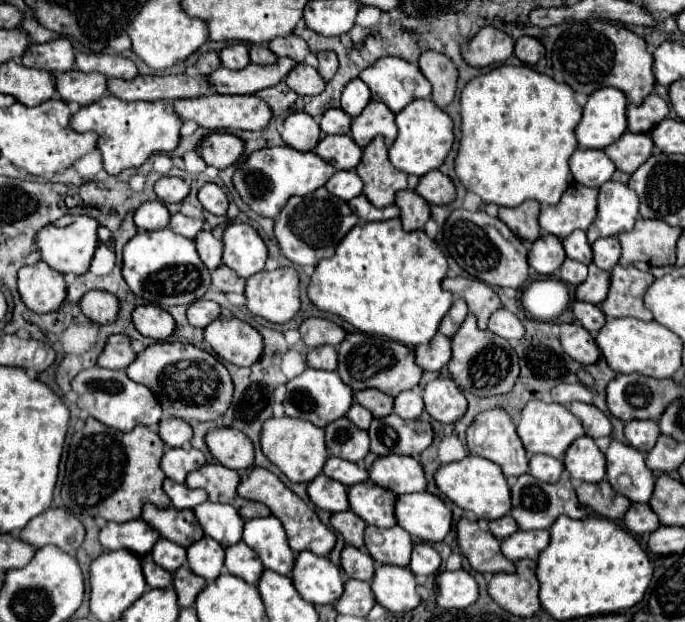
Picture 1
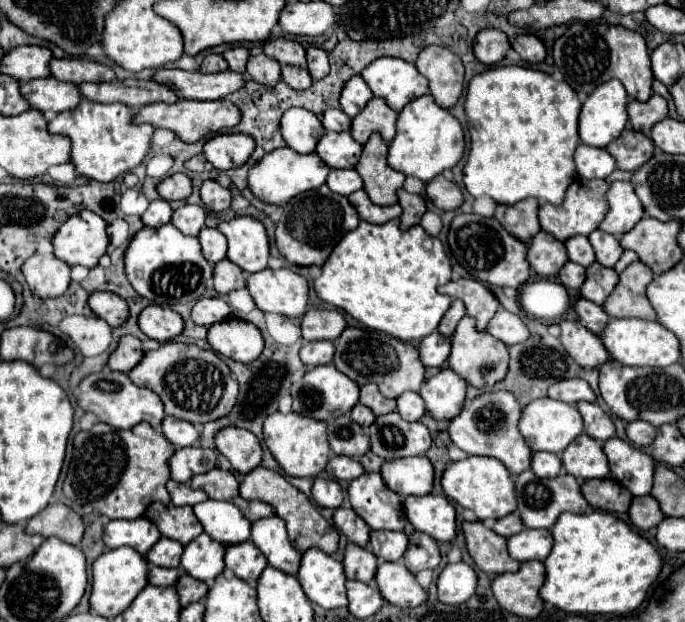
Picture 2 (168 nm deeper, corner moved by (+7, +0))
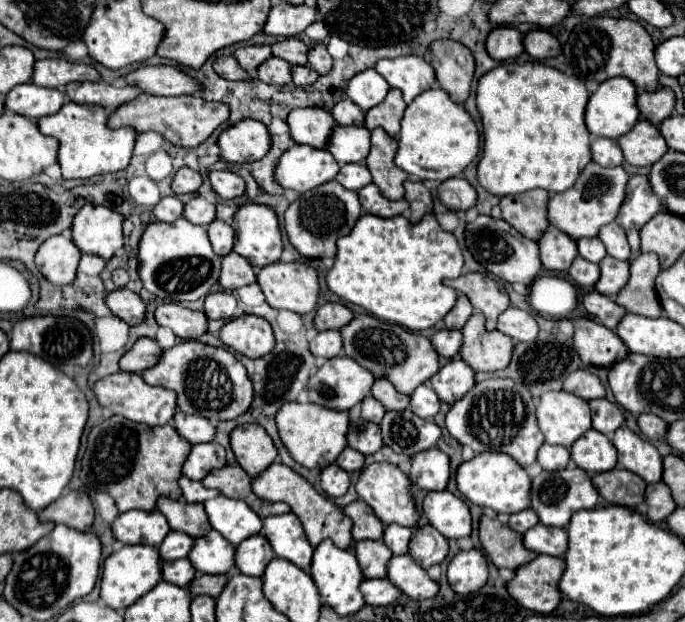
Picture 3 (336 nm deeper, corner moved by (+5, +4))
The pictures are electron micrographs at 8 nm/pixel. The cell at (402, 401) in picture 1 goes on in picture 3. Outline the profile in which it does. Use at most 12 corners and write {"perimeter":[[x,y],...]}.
{"perimeter":[[420,385],[412,393],[410,409],[430,419],[440,411],[432,387]]}

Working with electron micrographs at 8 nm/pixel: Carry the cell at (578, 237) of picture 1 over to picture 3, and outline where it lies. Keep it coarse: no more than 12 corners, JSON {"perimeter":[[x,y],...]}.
{"perimeter":[[580,239],[580,257],[600,263],[608,253],[604,243]]}

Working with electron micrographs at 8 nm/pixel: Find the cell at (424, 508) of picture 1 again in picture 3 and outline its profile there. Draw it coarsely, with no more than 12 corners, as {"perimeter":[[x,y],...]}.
{"perimeter":[[432,491],[424,515],[446,539],[472,533],[468,505]]}

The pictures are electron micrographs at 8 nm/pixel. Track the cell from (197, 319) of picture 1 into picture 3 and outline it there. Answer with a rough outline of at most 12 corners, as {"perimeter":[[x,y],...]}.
{"perimeter":[[210,293],[208,319],[232,319],[238,311],[234,293]]}

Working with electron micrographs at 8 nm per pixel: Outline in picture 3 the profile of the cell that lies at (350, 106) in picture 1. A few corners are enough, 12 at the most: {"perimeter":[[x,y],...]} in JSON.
{"perimeter":[[366,69],[350,79],[346,93],[362,111],[382,103],[390,85]]}

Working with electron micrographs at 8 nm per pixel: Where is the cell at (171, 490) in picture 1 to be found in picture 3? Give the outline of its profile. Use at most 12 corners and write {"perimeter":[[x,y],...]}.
{"perimeter":[[180,479],[182,495],[188,503],[202,503],[220,495],[206,489],[202,481]]}

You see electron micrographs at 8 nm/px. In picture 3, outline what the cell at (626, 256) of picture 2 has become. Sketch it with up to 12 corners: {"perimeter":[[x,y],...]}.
{"perimeter":[[634,175],[616,217],[640,253],[640,229],[662,211],[648,177]]}

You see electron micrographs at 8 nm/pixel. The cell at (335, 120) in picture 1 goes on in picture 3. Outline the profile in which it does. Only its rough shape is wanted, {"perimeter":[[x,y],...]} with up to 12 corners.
{"perimeter":[[350,99],[336,103],[338,125],[364,125],[364,111]]}

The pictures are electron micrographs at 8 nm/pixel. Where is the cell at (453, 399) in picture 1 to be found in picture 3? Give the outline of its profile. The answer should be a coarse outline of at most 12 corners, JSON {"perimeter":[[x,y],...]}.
{"perimeter":[[462,359],[444,365],[430,381],[444,403],[474,387],[476,371]]}

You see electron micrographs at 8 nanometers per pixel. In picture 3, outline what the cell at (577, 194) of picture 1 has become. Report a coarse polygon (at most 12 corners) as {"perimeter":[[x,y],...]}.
{"perimeter":[[590,161],[548,201],[572,239],[596,237],[626,197],[624,167]]}

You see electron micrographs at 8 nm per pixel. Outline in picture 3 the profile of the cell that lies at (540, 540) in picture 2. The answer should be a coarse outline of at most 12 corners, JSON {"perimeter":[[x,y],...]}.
{"perimeter":[[538,523],[524,533],[530,551],[564,557],[566,529]]}

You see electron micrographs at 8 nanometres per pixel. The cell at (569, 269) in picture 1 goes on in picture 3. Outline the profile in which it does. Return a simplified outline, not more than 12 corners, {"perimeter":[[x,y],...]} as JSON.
{"perimeter":[[576,257],[568,275],[578,287],[596,285],[600,267]]}

